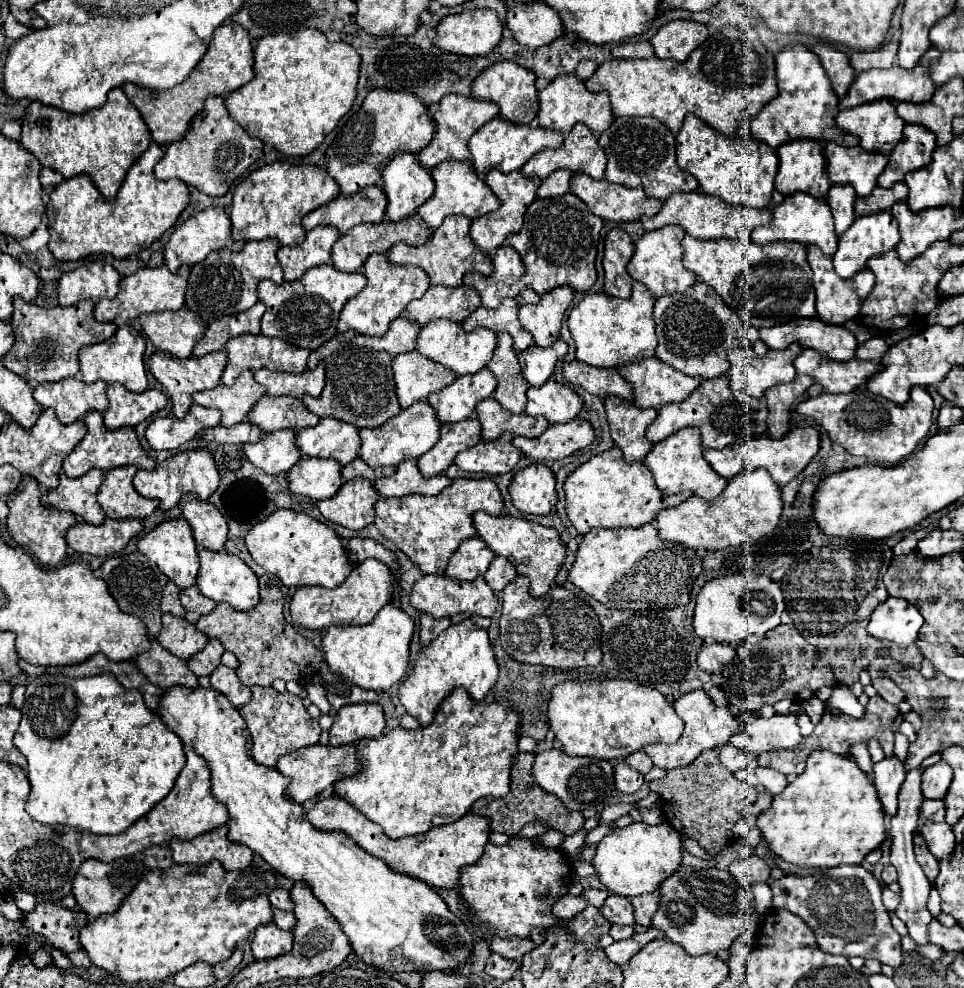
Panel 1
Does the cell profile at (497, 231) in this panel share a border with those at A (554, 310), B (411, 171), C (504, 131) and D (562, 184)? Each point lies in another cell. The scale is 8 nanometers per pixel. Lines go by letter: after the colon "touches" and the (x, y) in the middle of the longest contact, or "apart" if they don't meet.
A: apart
B: apart
C: touches (500, 171)
D: touches (537, 188)

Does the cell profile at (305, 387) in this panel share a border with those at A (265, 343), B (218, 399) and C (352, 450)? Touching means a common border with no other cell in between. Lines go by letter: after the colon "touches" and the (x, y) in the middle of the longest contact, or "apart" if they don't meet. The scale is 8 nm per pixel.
A: touches (279, 370)
B: touches (259, 382)
C: apart

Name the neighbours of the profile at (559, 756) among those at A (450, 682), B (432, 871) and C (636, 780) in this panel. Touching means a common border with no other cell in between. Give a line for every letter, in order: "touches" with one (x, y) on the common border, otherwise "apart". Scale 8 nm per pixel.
A: apart
B: apart
C: touches (613, 779)

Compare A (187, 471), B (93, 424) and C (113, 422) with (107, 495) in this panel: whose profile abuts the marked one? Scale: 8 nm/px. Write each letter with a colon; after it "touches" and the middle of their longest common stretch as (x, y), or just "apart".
A: touches (142, 494)
B: touches (122, 466)
C: apart

